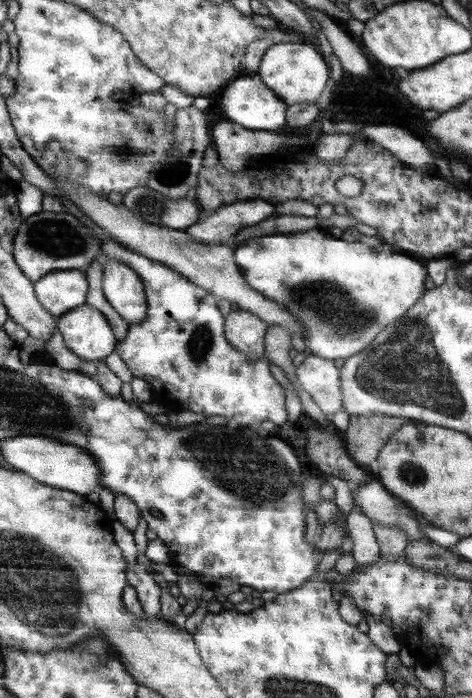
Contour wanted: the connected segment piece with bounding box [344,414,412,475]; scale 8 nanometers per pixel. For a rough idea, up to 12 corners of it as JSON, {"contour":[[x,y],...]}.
{"contour":[[351,416],[344,444],[370,475],[394,431],[411,419]]}

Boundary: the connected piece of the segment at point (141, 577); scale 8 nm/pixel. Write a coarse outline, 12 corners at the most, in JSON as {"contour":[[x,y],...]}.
{"contour":[[144,565],[127,566],[128,586],[145,615],[161,612],[158,578]]}

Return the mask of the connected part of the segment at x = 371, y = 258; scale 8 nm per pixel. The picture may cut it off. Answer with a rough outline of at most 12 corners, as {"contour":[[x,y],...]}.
{"contour":[[310,229],[249,238],[250,286],[307,353],[366,350],[425,294],[426,268]]}

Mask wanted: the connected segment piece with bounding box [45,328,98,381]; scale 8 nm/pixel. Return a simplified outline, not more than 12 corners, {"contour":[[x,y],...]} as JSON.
{"contour":[[56,328],[45,352],[58,368],[98,381],[96,362],[80,359]]}

